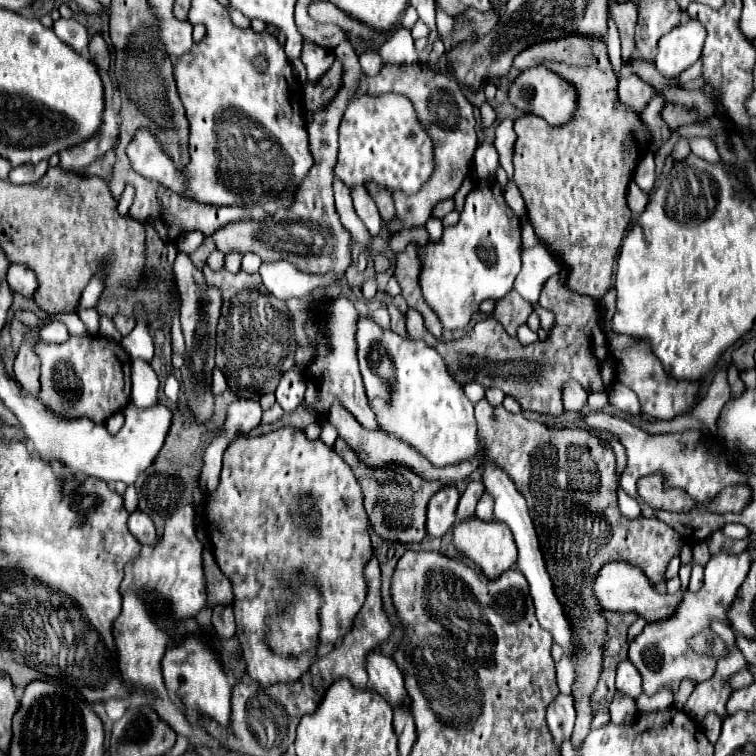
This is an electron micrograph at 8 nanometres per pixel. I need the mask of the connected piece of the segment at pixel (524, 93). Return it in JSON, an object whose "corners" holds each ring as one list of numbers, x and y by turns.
{"corners":[[533,66,525,72,521,72,515,82,509,86,509,100,515,108,523,110,523,112,535,112,537,116,545,118,551,126,561,126,571,122,577,104,579,104,579,96,577,96,577,88,573,84,569,84,567,80,563,80,561,76,557,76,555,72,547,70,545,66]]}

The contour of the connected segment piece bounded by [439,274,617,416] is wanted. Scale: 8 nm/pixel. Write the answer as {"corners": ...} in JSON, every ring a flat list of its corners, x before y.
{"corners":[[555,274,555,276,547,278,547,282,543,284,539,304,541,306,547,304,545,308,555,314,555,324,549,330,547,340,537,340,533,344,523,346,517,338,509,336,503,330,503,326,495,320,493,334,491,334,491,326,481,322,481,326,477,324,477,330,473,330,473,334,467,334,467,336,451,340,451,342,445,342,445,352,439,352,439,354,445,358,445,364,447,364,449,372,455,378,459,378,459,382,467,384,469,380,475,380,475,382,483,384,485,388,489,388,489,386,501,388,507,396,513,396,523,406,523,410,559,416,559,414,563,414,563,396,561,394,563,394,563,384,567,380,579,380,579,384,587,392,607,392,609,386,617,380,617,362,613,360,611,354,607,354,607,374,605,374,603,362,599,362,599,358,595,356,595,340,593,340,593,336,595,336,597,330,601,330,601,320,603,320,601,306,599,306,597,300,593,300,591,296,571,292,561,282,561,276]]}

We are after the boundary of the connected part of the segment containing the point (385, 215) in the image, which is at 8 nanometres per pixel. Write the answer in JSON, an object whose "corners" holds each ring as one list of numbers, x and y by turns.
{"corners":[[367,186,367,190,369,190,369,194,373,196,373,200,375,200,379,212,381,212,383,222,385,222,385,224,395,222,397,214,395,214,395,206,393,206,391,194,387,194,387,190,375,190,375,186]]}

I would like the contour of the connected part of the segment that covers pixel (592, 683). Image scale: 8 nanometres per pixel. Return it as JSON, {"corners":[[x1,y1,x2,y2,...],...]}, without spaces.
{"corners":[[485,398,475,404,475,416,479,426,479,436,483,446,487,448,487,458,503,466,507,474,517,484,519,492,525,496,533,524,539,534,541,550,547,562,547,570,551,574,551,580,555,582,555,592,559,594,559,600,563,606,567,606,567,614,571,614,571,622,575,622,575,630,579,630,579,642,583,642,583,656,575,660,577,680,573,686,573,698,577,704,577,722,571,736,571,742,575,746,581,746,585,736,589,734,591,724,591,708,589,708,589,696,597,686,599,674,601,674,601,646,603,646,603,632,605,632,605,618,601,616,601,608,595,602,595,596,591,594,591,580,597,574,597,570,613,560,627,562,631,566,637,566,643,570,643,574,649,578,651,584,665,582,665,570,673,556,679,556,683,542,681,534,667,526,665,522,657,518,635,518,629,520,619,512,617,506,617,460,613,450,601,442,601,438,583,428,563,428,563,430,551,430,543,426,541,422,527,420,523,414,511,414,503,406,491,406]]}

